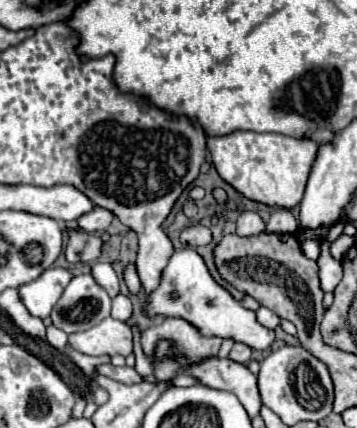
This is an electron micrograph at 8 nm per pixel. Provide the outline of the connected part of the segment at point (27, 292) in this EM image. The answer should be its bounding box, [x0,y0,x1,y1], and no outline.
[18,267,72,319]

